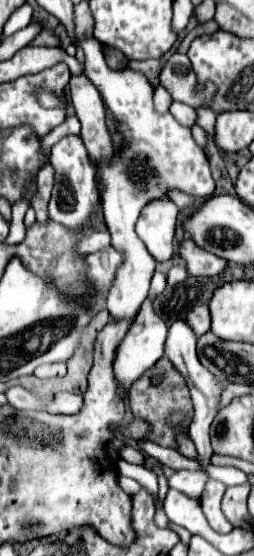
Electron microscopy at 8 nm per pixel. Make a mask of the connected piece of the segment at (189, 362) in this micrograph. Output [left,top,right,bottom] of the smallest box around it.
[165,320,225,464]

